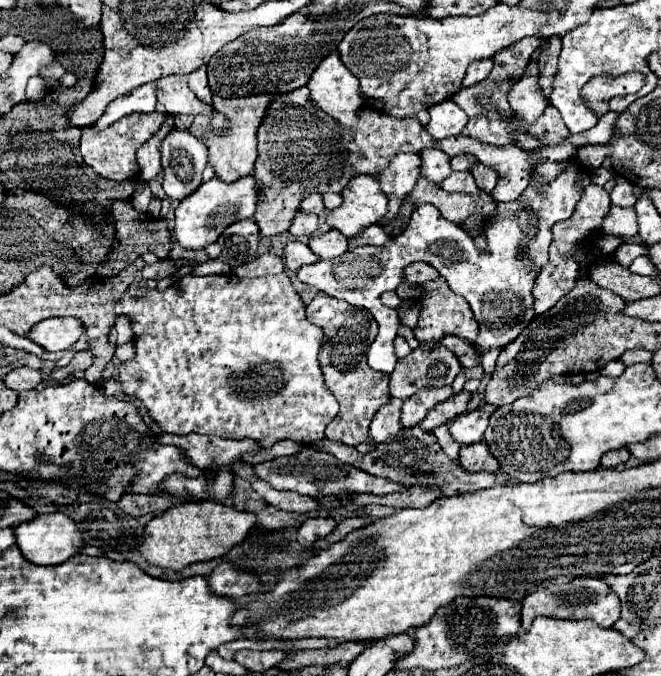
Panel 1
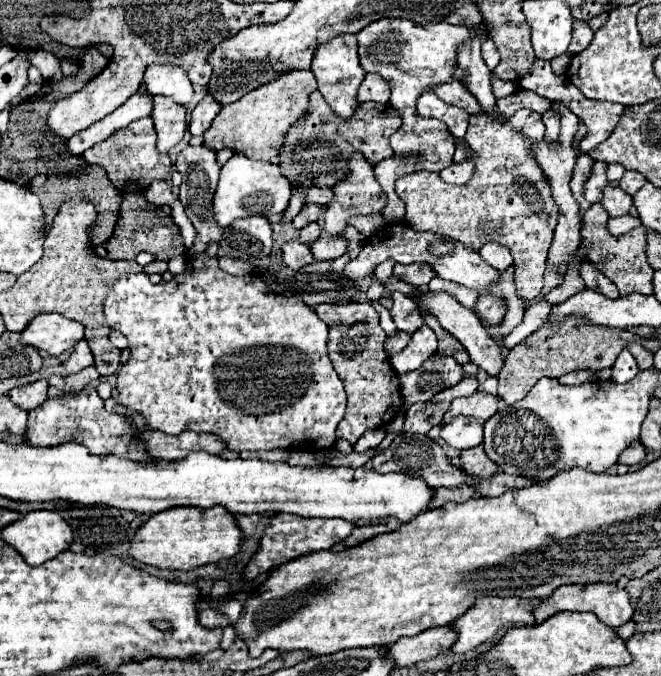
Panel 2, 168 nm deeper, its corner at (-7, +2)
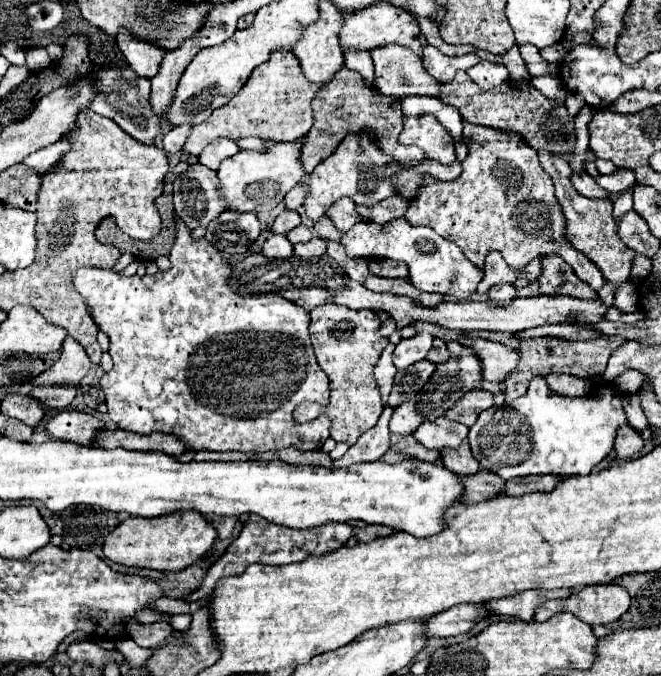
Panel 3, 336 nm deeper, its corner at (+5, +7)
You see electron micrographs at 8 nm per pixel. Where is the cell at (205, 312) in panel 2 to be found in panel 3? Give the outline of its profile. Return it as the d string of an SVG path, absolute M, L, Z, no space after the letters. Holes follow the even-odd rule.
M174 216L176 222L176 240L174 246L170 250L170 264L172 268L166 272L156 272L154 276L124 276L122 272L114 272L114 270L96 270L96 268L80 268L74 274L74 286L76 290L84 296L84 300L88 302L90 310L92 310L92 318L98 324L98 328L110 338L110 356L114 360L114 368L110 372L106 372L100 378L100 388L104 392L106 398L106 406L108 406L108 416L112 418L112 422L118 424L118 428L128 430L128 432L138 432L138 434L150 434L150 432L170 432L180 436L186 442L188 450L242 450L242 452L266 452L266 450L280 450L286 446L296 446L298 450L320 450L324 440L330 436L328 428L330 428L330 420L326 416L318 416L312 422L304 422L298 424L292 418L292 412L298 404L302 402L318 402L320 406L328 404L330 398L330 388L328 388L328 376L326 372L318 366L312 344L310 344L310 336L308 336L308 326L310 326L310 316L304 308L292 304L290 300L284 300L280 296L262 296L262 298L250 298L250 296L240 296L236 292L232 292L232 288L228 286L228 280L232 276L232 270L222 262L222 256L218 254L218 250L206 240L194 240L190 236L188 226Z

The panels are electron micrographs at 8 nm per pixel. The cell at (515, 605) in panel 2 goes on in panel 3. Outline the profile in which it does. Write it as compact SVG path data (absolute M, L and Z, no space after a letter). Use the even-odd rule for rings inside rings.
M524 590L514 596L498 598L498 600L488 600L484 606L492 614L504 614L504 616L514 616L520 620L532 620L534 618L534 608L546 600L552 598L566 598L568 594L576 592L574 590L556 590L556 592L540 592L540 590Z

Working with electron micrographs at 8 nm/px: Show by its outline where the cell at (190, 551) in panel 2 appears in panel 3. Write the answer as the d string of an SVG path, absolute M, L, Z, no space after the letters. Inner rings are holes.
M176 512L160 518L126 518L104 538L104 556L112 562L152 568L152 570L184 570L204 556L216 542L218 532L200 512Z

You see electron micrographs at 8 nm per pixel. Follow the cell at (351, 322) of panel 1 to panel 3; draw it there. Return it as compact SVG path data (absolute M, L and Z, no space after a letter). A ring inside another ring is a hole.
M324 304L324 306L314 306L310 310L310 340L318 358L320 368L328 374L330 378L330 404L324 408L324 414L330 418L330 436L336 442L346 442L346 444L354 444L362 432L366 432L368 428L372 428L378 420L378 416L384 410L382 404L382 396L374 378L374 366L384 350L384 346L388 344L388 338L382 338L378 328L380 328L380 318L378 314L374 314L372 310L350 310L346 306L338 306L338 304Z

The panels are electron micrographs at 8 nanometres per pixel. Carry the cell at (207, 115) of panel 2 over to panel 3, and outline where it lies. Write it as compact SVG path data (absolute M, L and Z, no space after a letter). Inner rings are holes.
M180 124L180 126L174 126L168 134L164 134L162 138L162 144L164 144L164 150L174 154L174 152L180 152L188 134L192 130L192 124Z

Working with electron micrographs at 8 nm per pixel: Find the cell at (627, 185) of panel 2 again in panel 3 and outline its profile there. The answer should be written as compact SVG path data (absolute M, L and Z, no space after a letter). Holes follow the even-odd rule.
M618 168L616 172L612 172L608 176L600 176L596 182L604 190L608 190L610 194L622 194L622 192L630 190L636 184L636 178L628 168Z

